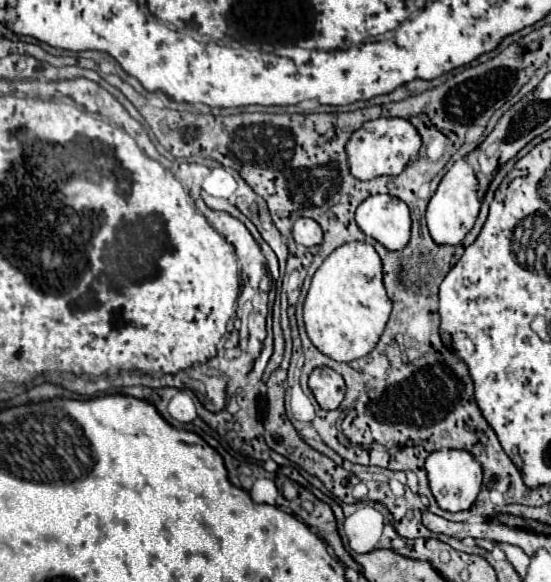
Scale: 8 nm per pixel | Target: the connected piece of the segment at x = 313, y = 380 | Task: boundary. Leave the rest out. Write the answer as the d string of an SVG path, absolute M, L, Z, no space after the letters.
M315 368L309 376L309 388L321 410L335 410L345 396L343 378L331 368Z

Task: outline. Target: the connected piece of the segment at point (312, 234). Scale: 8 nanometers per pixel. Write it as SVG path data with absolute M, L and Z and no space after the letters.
M299 218L293 226L293 238L301 246L317 246L323 240L323 232L315 220Z

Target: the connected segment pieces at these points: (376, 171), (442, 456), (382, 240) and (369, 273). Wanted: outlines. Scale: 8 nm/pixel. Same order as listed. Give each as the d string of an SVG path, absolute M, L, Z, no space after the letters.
M377 118L365 122L359 130L355 130L345 146L349 172L357 180L373 180L377 176L399 176L407 162L419 152L421 138L415 126L403 118Z
M437 450L425 460L425 470L429 478L429 488L439 504L439 508L449 512L469 510L481 488L481 464L469 456L465 450Z
M377 194L363 200L355 212L357 226L387 250L403 250L409 242L409 208L395 196Z
M349 242L329 254L317 268L303 304L303 322L309 340L319 352L337 362L351 362L375 348L389 312L391 300L381 280L379 254L371 244Z

